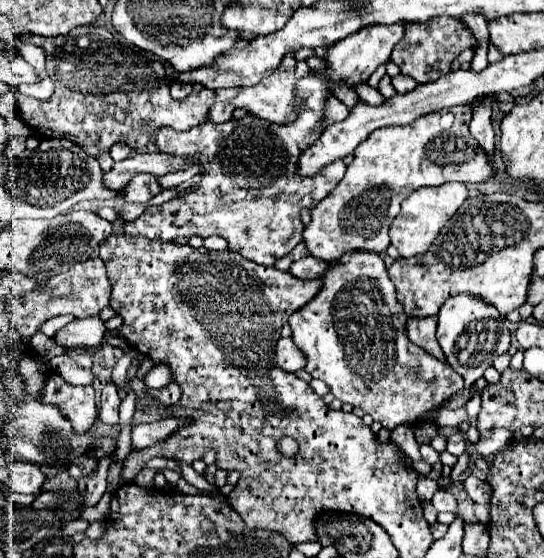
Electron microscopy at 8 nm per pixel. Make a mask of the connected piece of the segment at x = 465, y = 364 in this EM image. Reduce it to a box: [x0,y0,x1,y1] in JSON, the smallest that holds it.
[437,294,511,386]

